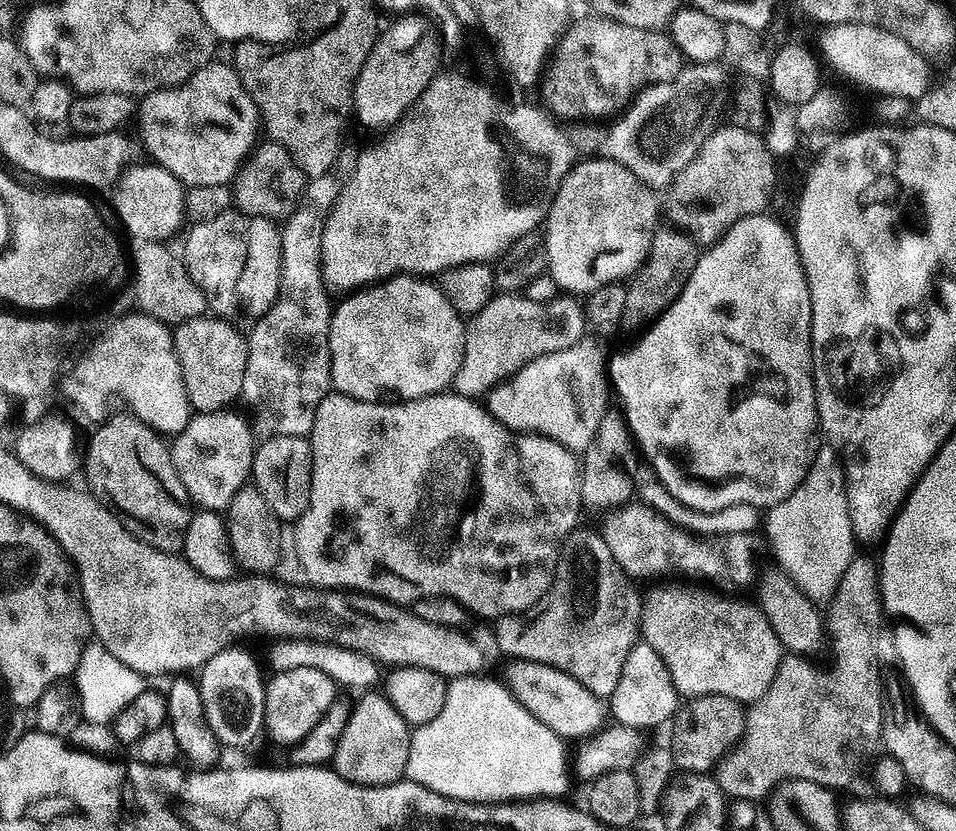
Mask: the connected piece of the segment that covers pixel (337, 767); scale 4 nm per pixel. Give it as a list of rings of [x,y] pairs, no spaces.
[[[368,690],[363,693],[360,701],[355,701],[352,714],[346,722],[346,730],[342,730],[342,738],[338,738],[338,750],[334,750],[330,764],[343,780],[351,784],[360,784],[364,788],[381,788],[387,784],[396,784],[405,779],[406,762],[410,758],[410,742],[412,728],[404,721],[402,714],[390,706],[383,691]]]

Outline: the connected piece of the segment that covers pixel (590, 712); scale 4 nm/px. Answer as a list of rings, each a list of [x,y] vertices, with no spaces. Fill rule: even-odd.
[[[512,660],[509,665],[503,676],[508,691],[526,711],[538,718],[538,722],[542,722],[542,726],[554,730],[556,736],[568,742],[579,742],[600,731],[606,720],[605,705],[603,708],[601,697],[586,690],[578,678],[570,678],[570,674],[562,670],[554,670],[554,666],[535,664],[529,660]]]

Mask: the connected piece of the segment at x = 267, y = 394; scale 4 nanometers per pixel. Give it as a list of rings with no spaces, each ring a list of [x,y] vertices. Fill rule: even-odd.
[[[332,174],[311,177],[304,185],[300,204],[283,221],[280,293],[268,313],[251,325],[252,333],[249,331],[246,336],[246,378],[242,378],[240,394],[243,403],[264,415],[265,426],[277,436],[307,437],[322,398],[333,391],[331,359],[304,357],[304,352],[327,354],[330,350],[334,304],[328,301],[330,292],[324,282],[322,230],[326,230],[326,218],[340,193],[341,181],[334,177]]]

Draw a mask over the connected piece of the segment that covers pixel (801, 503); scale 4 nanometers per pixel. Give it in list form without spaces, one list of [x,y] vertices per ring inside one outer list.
[[[817,447],[816,460],[810,466],[806,478],[802,478],[802,482],[794,490],[794,494],[767,509],[762,520],[762,532],[768,535],[768,544],[776,555],[775,563],[799,586],[802,594],[806,594],[814,602],[831,600],[838,582],[842,582],[842,574],[846,574],[846,566],[850,566],[852,557],[858,552],[858,541],[850,526],[844,466],[835,448]]]

